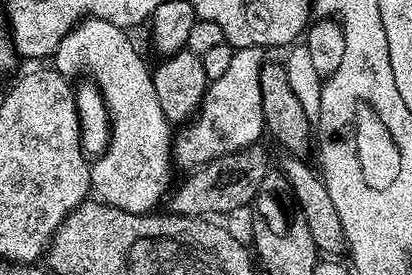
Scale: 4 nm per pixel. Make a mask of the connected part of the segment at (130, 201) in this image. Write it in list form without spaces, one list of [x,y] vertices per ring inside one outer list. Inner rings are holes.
[[[86,18],[59,42],[51,64],[66,78],[90,76],[109,107],[109,145],[89,169],[89,183],[95,196],[97,192],[96,199],[124,212],[149,214],[171,192],[175,132],[163,114],[163,106],[159,106],[150,65],[145,65],[129,36],[132,35],[126,29],[111,22]]]

